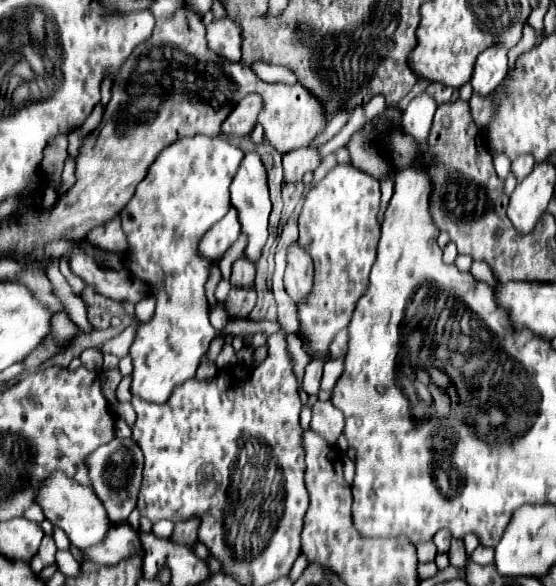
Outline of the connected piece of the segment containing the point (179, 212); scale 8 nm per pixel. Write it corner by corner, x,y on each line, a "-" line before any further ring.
190,136
180,138
168,148
164,148
158,158
148,168
146,178
136,186
132,200
118,214
122,230
128,238
126,262
130,274
144,282
148,296
156,301
155,313
150,322
142,323
136,332
136,340
130,348
134,374
132,374
132,396
144,402
162,404
168,400
172,390
196,374
200,358
206,354
210,340
216,336
208,320
208,300
206,300
206,282
210,278
210,268
214,262
200,254
200,236
204,236
220,218
226,216
230,208
230,182
238,172
238,166
244,158
244,152
232,146
226,140
216,140
218,136

